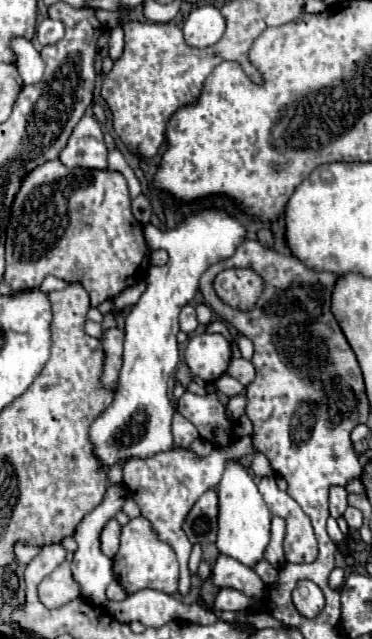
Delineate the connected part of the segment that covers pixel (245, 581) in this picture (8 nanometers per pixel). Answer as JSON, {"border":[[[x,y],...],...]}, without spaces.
{"border":[[[219,554],[216,559],[212,569],[212,581],[218,588],[241,590],[255,600],[263,600],[267,592],[265,582],[255,574],[255,570],[223,554]]]}

